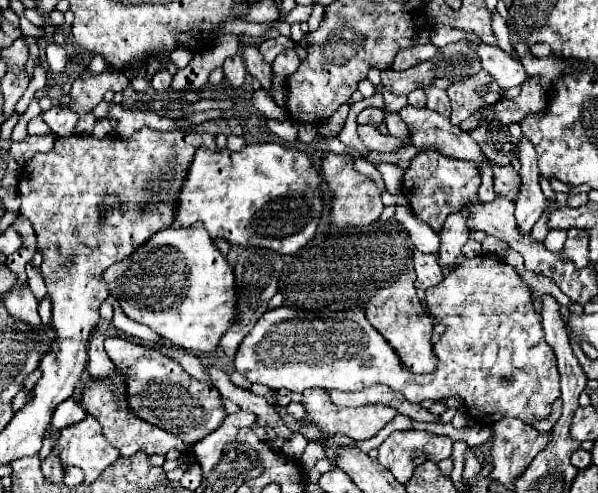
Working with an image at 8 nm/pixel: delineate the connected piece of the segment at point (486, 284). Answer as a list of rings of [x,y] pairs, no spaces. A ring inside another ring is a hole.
[[[487,254],[475,256],[451,270],[441,284],[425,290],[425,300],[433,318],[447,320],[443,338],[433,345],[433,354],[437,356],[439,364],[431,374],[409,372],[387,340],[369,324],[369,320],[365,320],[363,312],[311,316],[311,312],[289,306],[267,310],[261,316],[235,354],[235,370],[241,372],[249,382],[259,382],[273,390],[285,388],[289,392],[303,392],[307,388],[355,392],[373,384],[385,384],[391,390],[401,392],[409,402],[439,400],[443,396],[459,394],[470,417],[484,424],[497,422],[505,416],[521,418],[525,424],[531,424],[535,418],[545,418],[551,414],[553,402],[561,396],[557,360],[551,346],[543,340],[541,318],[533,306],[533,290],[521,280],[513,266]],[[503,374],[509,378],[507,382],[503,382]]]

